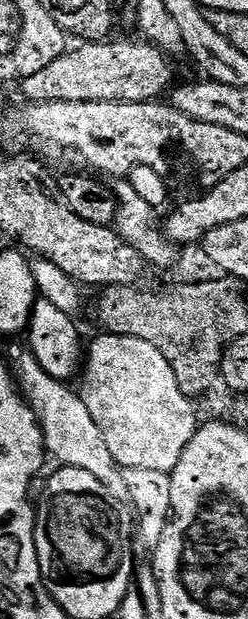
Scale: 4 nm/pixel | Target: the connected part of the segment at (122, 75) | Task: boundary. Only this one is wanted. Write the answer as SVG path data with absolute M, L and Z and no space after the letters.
M108 39L102 43L83 43L80 49L72 48L62 53L49 67L41 67L37 75L29 75L23 78L21 88L31 103L45 101L72 101L73 103L85 103L86 101L128 101L129 103L151 103L159 97L167 88L172 88L171 80L175 77L175 69L171 66L172 58L164 53L159 46L153 45L146 39L139 41L115 41Z

